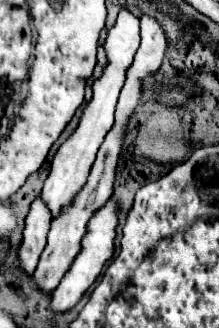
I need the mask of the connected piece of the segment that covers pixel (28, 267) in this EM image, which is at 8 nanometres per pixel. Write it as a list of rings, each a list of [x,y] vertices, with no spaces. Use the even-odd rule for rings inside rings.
[[[38,195],[30,205],[30,213],[26,215],[24,241],[22,241],[22,247],[18,251],[24,273],[34,273],[38,259],[44,251],[44,245],[46,245],[50,221],[52,221],[52,213],[50,213],[48,205],[44,203],[44,199]]]

